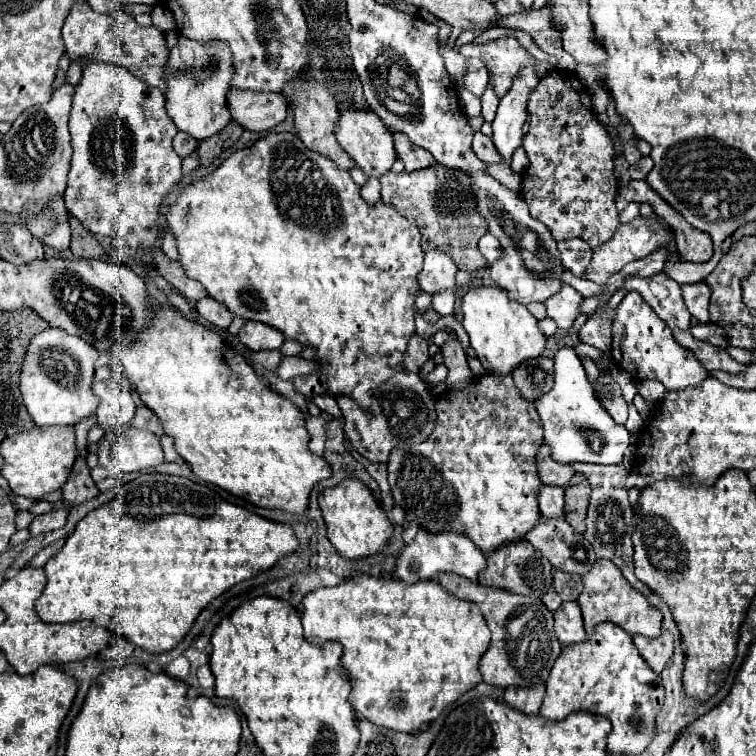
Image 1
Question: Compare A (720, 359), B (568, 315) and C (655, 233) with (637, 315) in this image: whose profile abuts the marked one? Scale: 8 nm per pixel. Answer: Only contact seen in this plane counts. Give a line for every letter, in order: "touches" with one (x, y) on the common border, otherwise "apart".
A: touches (688, 351)
B: apart
C: apart

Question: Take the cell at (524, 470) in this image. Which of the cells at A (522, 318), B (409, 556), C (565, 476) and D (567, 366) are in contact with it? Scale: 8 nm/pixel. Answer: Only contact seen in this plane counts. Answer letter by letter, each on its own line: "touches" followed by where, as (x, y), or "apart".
A: touches (498, 374)
B: touches (456, 533)
C: touches (536, 465)
D: touches (540, 421)

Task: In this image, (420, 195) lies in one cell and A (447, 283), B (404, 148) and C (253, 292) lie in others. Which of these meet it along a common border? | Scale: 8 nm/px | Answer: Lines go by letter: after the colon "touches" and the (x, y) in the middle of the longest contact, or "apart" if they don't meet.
A: touches (447, 254)
B: touches (420, 169)
C: touches (408, 221)

